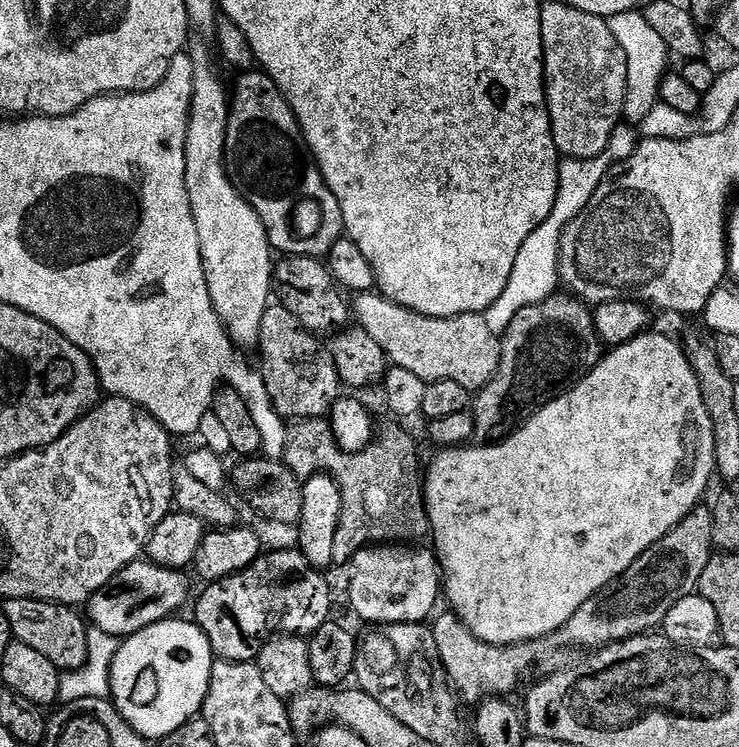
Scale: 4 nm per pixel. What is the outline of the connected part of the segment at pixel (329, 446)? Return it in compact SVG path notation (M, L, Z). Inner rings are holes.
M327 419L297 420L288 429L288 441L284 451L284 463L301 481L308 480L311 476L321 474L332 476L340 487L343 498L342 514L340 515L340 529L334 534L333 565L347 565L364 548L373 545L411 545L420 542L430 532L430 518L428 507L424 505L424 478L420 452L412 441L412 436L404 428L396 424L379 425L374 439L368 447L361 452L348 452L340 447L338 438L334 434L331 423Z

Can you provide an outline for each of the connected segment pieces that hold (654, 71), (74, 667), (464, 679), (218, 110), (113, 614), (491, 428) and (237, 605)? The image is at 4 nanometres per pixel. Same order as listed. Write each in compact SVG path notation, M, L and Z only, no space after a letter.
M643 11L614 14L607 17L607 22L610 34L618 38L618 46L622 46L622 54L626 54L628 93L624 99L623 119L633 126L639 126L660 100L660 83L669 71L670 53L664 39L654 31L654 26L646 22Z
M5 600L2 610L15 643L38 650L38 654L50 658L50 662L54 662L54 666L64 672L75 672L88 663L90 628L85 617L76 613L79 611L75 607L52 604L49 600Z
M698 506L672 532L666 533L657 544L650 546L650 550L642 553L619 580L590 598L590 602L578 606L578 614L574 614L566 626L543 640L487 644L474 635L455 612L445 610L440 617L435 617L436 624L433 623L431 629L436 653L455 695L465 705L471 706L479 705L485 698L504 698L523 682L527 672L535 670L536 664L550 659L552 652L572 647L599 650L618 640L628 640L631 636L642 636L659 629L666 614L670 614L682 598L693 595L699 589L702 570L706 570L706 562L710 562L714 554L713 534L711 507Z
M195 40L190 44L194 78L186 134L186 190L194 214L194 226L198 226L198 242L214 310L220 315L237 349L255 349L260 343L262 318L270 307L270 297L274 292L274 249L262 218L258 218L254 206L246 202L240 189L228 177L224 151L230 90L216 73L218 60L210 44L208 49L206 41Z
M147 558L135 560L124 567L101 592L92 596L86 605L87 619L97 633L105 636L127 638L138 634L138 630L146 630L146 626L179 613L176 611L187 602L192 592L188 574L178 568L163 568Z
M553 294L526 310L518 310L514 322L503 332L500 342L500 365L494 378L474 396L476 436L484 442L499 442L538 408L543 408L557 395L586 379L602 358L602 341L596 335L593 309L580 297Z
M299 550L293 552L272 552L269 554L261 554L256 561L253 562L246 570L242 570L233 576L227 576L221 580L211 581L207 585L208 588L200 596L200 601L196 604L196 616L194 615L195 623L199 624L200 629L204 631L208 640L212 643L212 651L220 660L230 660L233 662L252 662L260 655L260 651L264 649L264 645L269 640L283 634L286 636L303 636L311 637L312 633L320 629L323 624L329 623L333 619L332 616L332 584L327 580L325 573L314 567L314 565L304 557L304 553Z

